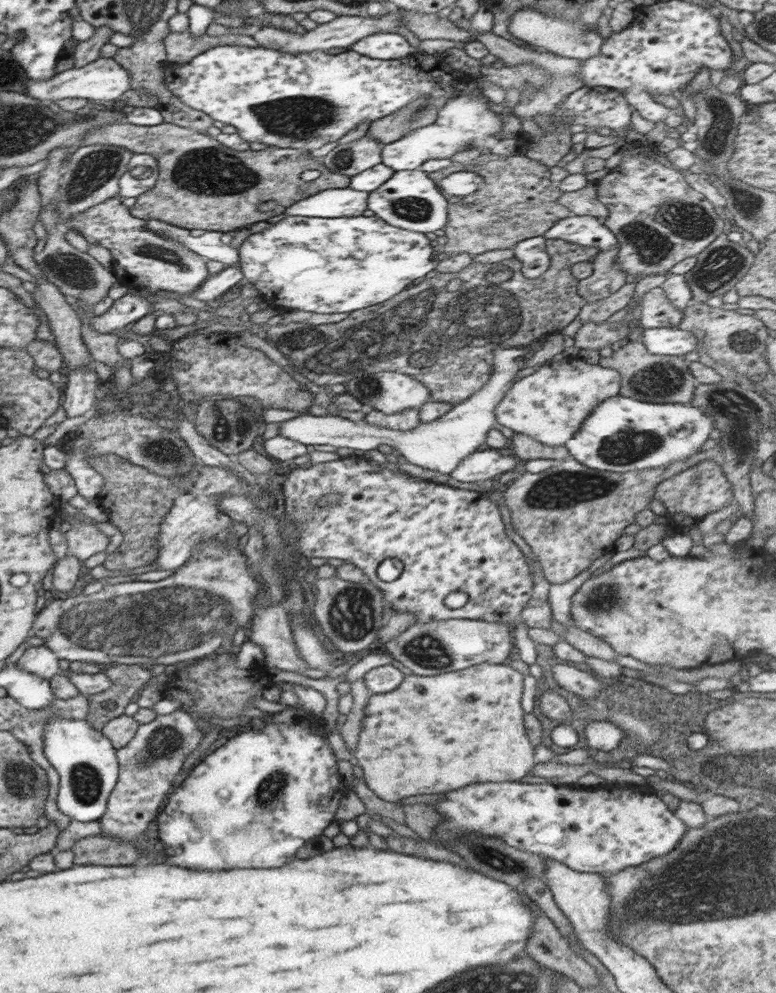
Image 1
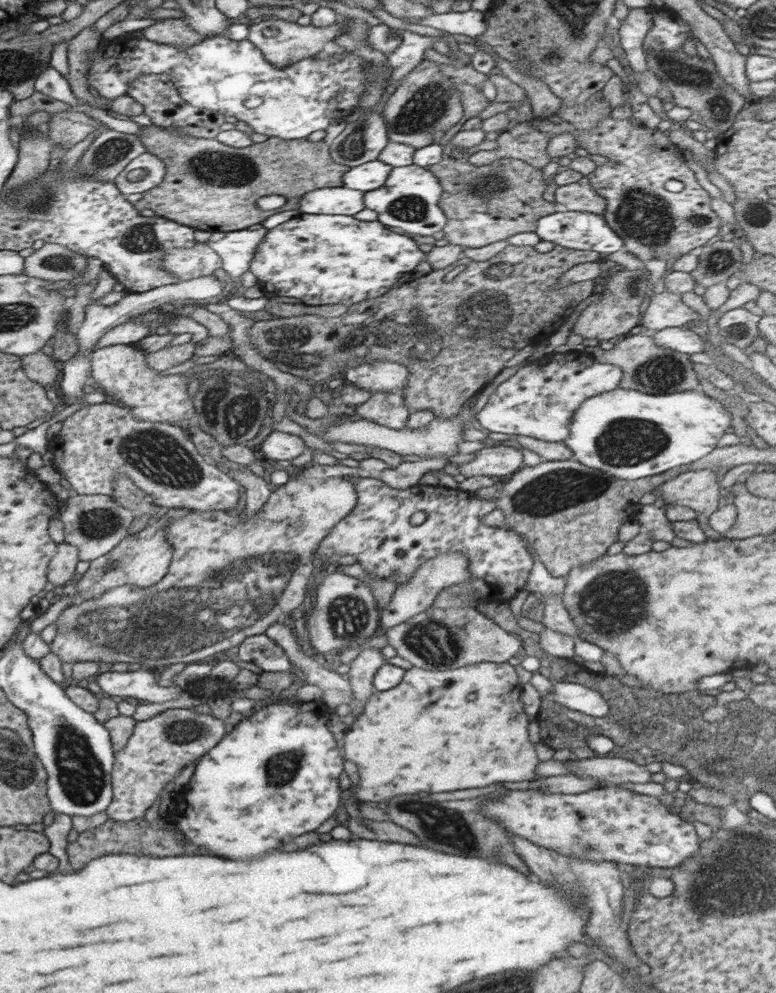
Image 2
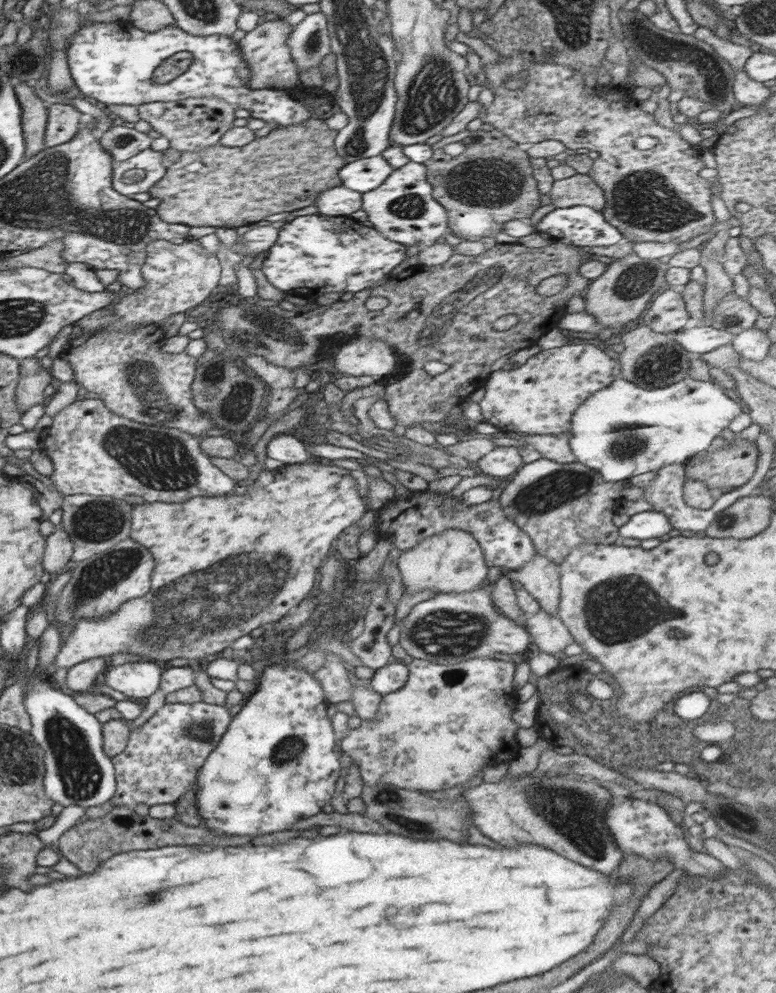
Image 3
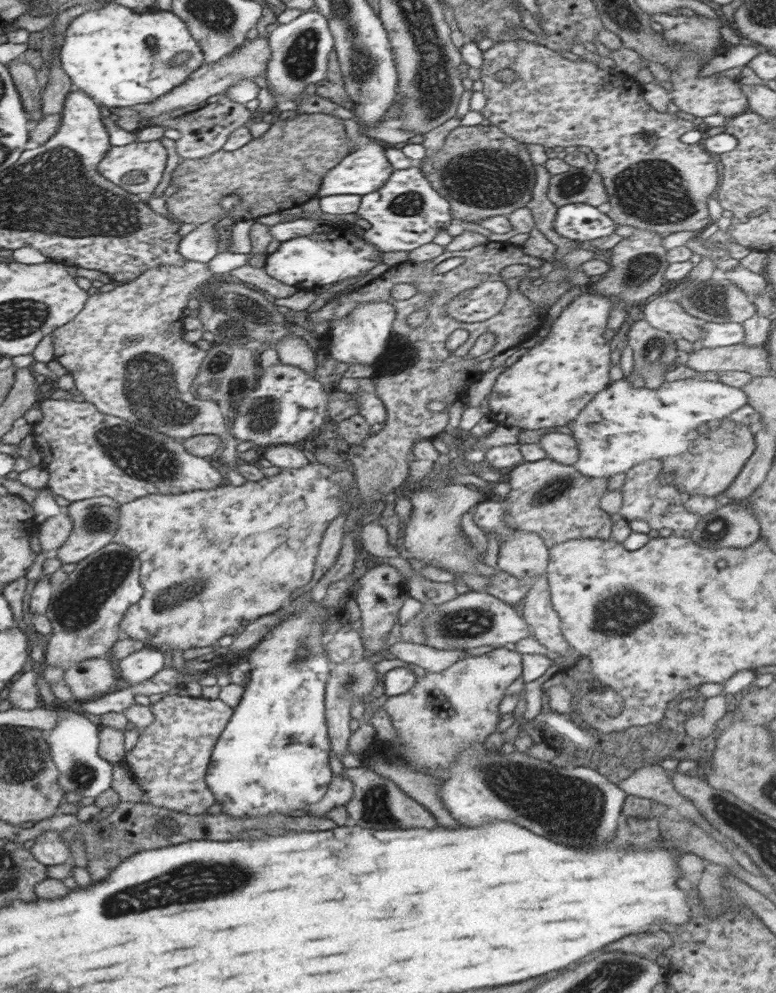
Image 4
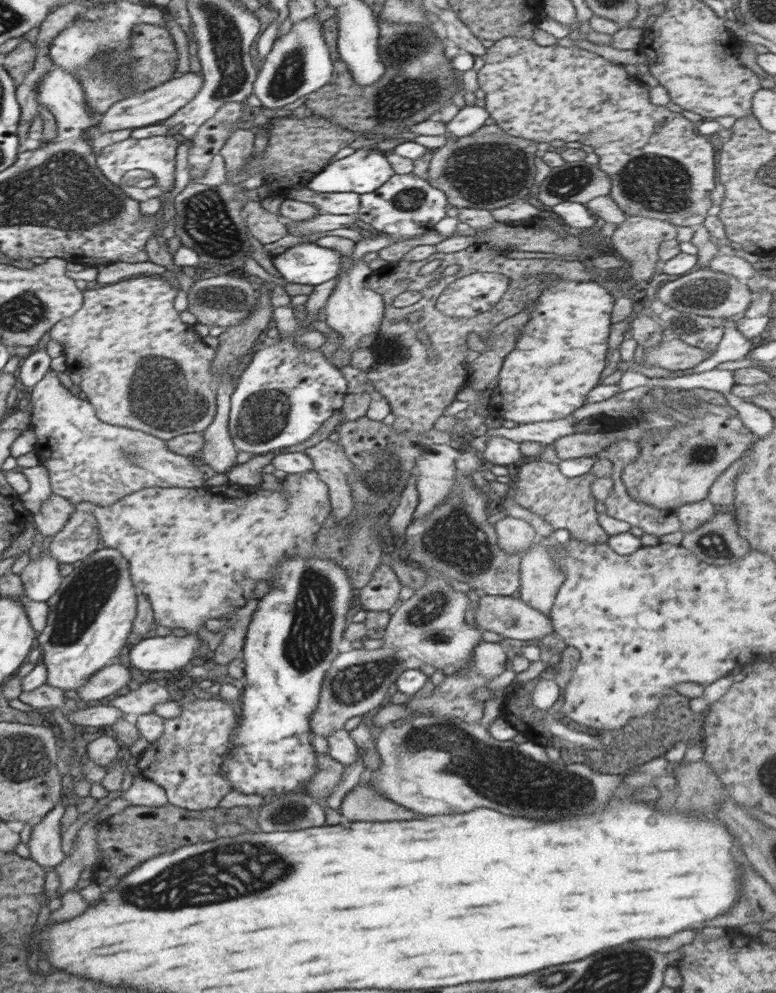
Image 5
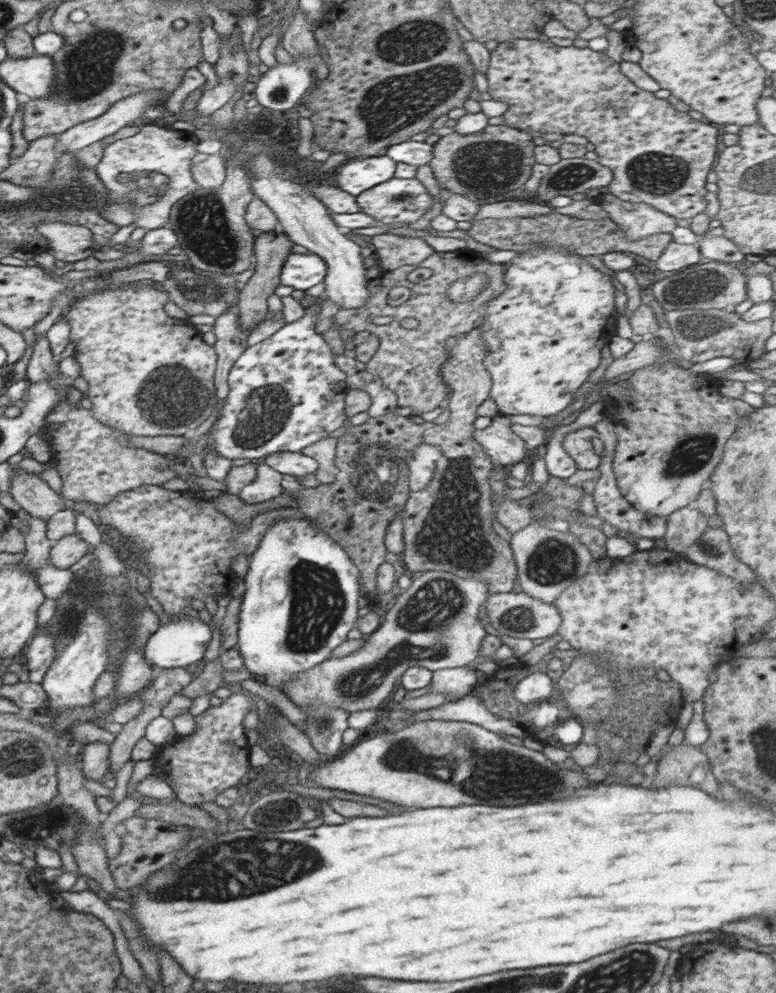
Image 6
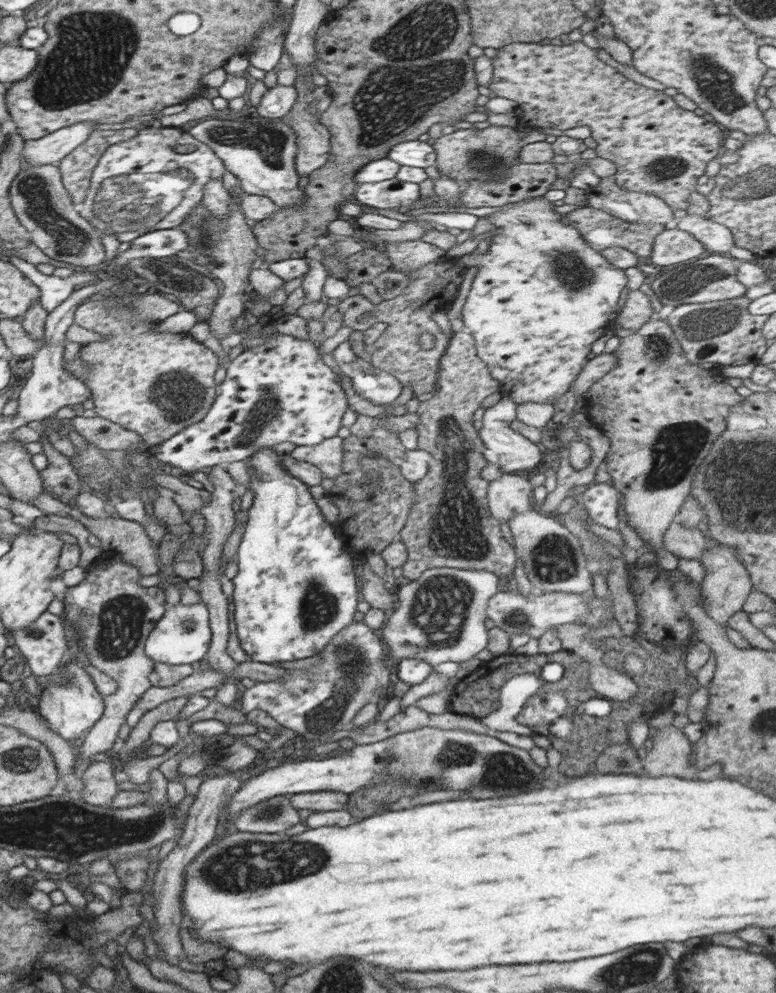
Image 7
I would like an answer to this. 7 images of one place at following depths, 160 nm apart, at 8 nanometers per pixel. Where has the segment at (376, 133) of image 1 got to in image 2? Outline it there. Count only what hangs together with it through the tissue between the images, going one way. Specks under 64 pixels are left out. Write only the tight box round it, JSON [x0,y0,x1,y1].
[382,57,464,148]

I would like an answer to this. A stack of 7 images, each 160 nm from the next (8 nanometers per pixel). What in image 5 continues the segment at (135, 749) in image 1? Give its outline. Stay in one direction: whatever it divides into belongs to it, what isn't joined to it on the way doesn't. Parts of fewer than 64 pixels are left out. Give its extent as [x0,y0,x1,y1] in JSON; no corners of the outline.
[137,698,238,811]

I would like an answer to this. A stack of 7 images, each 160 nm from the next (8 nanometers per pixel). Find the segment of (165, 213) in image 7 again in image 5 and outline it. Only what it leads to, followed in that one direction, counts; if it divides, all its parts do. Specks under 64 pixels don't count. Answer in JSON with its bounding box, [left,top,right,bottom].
[97,135,178,202]

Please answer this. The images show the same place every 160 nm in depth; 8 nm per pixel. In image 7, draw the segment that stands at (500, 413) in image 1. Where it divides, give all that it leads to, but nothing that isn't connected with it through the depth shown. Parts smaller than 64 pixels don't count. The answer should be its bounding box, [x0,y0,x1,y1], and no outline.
[460,196,627,404]

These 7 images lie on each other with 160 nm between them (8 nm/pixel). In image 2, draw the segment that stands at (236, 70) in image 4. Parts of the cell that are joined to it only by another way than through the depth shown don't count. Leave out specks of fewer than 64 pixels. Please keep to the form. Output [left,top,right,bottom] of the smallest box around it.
[247,18,343,68]

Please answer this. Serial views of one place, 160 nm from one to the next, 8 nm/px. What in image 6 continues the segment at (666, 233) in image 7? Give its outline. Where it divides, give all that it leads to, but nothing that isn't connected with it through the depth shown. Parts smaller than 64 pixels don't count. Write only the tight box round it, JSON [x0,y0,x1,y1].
[654,241,702,273]

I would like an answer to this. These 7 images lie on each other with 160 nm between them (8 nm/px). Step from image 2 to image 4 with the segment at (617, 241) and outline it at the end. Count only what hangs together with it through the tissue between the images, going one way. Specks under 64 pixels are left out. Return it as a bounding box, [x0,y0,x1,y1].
[553,203,616,243]

